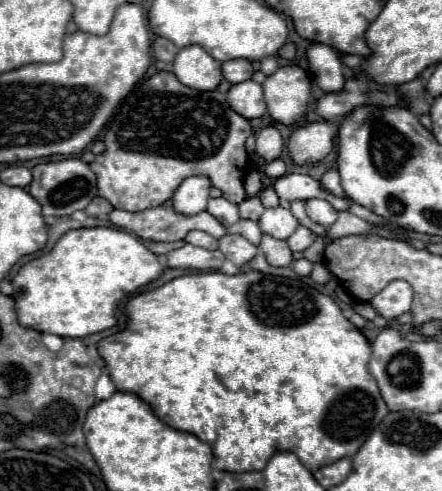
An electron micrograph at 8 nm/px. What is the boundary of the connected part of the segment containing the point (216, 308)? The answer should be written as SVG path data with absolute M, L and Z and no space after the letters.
M221 271L189 273L153 291L135 295L127 303L127 315L129 315L127 329L99 341L99 355L105 359L109 375L113 377L119 391L135 391L139 397L145 397L145 401L149 401L149 405L157 409L157 415L161 417L161 421L165 421L173 429L193 433L201 441L209 443L215 455L213 459L215 469L229 471L229 473L261 471L267 465L269 457L277 449L281 449L281 451L295 453L309 471L317 471L343 457L353 457L357 449L365 443L369 433L373 433L373 429L389 413L379 393L375 377L369 375L367 371L367 363L371 359L371 345L365 339L365 335L341 313L339 305L329 295L319 293L317 289L309 287L307 283L299 279L275 277L275 275L265 275L259 271L247 271L247 273L237 273L237 275L225 275Z

